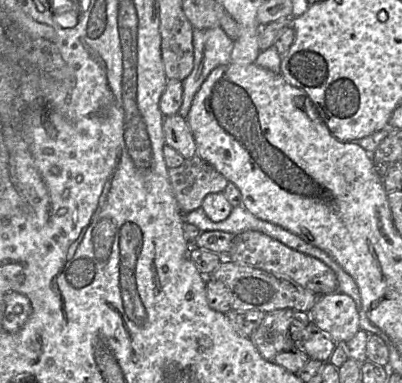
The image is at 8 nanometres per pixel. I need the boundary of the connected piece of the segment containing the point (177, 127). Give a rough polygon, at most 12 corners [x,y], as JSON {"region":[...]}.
{"region":[[180,114],[163,120],[165,144],[184,159],[196,155],[194,136]]}

